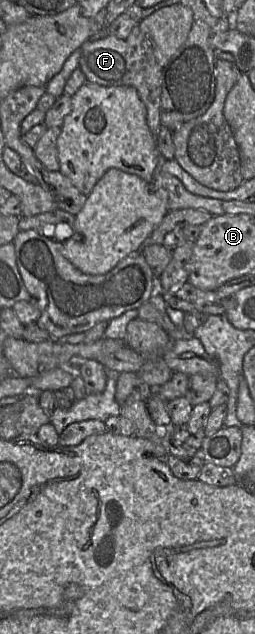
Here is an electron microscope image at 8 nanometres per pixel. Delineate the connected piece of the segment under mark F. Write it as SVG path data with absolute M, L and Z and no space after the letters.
M136 25L130 35L119 39L112 35L88 40L80 47L79 66L86 80L102 86L134 87L147 108L147 124L156 138L161 127L160 103L163 82L163 68L156 60L151 42Z

